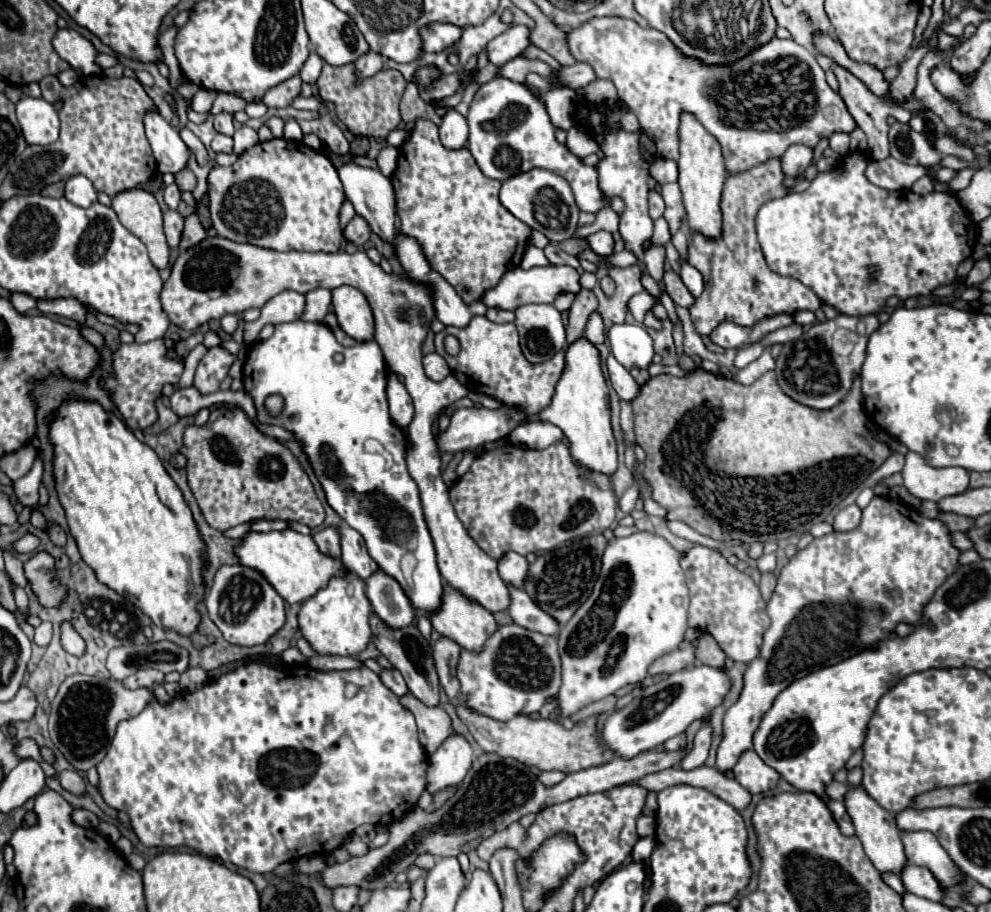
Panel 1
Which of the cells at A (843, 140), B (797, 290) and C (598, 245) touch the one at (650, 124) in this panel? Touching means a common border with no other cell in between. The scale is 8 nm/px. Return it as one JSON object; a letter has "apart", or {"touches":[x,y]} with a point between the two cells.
{"A":{"touches":[837,132]},"B":{"touches":[755,166]},"C":"apart"}

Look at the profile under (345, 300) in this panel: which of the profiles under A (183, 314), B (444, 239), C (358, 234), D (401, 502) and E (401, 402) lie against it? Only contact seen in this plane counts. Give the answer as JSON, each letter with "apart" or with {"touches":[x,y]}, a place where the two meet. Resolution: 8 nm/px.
{"A":{"touches":[367,301]},"B":"apart","C":"apart","D":{"touches":[365,341]},"E":"apart"}

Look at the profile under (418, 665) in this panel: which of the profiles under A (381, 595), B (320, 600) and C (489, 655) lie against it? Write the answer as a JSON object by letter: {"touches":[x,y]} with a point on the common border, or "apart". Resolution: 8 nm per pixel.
{"A":{"touches":[387,624]},"B":{"touches":[369,625]},"C":"apart"}

